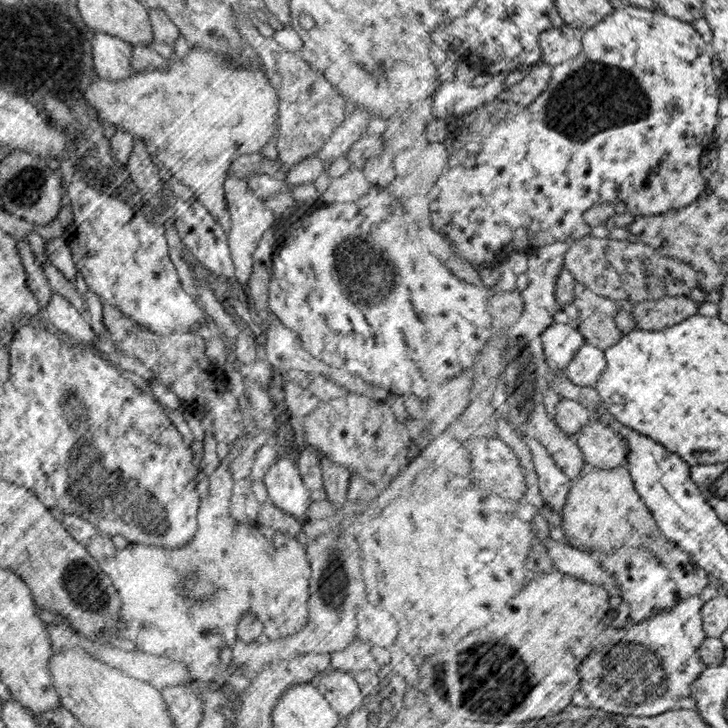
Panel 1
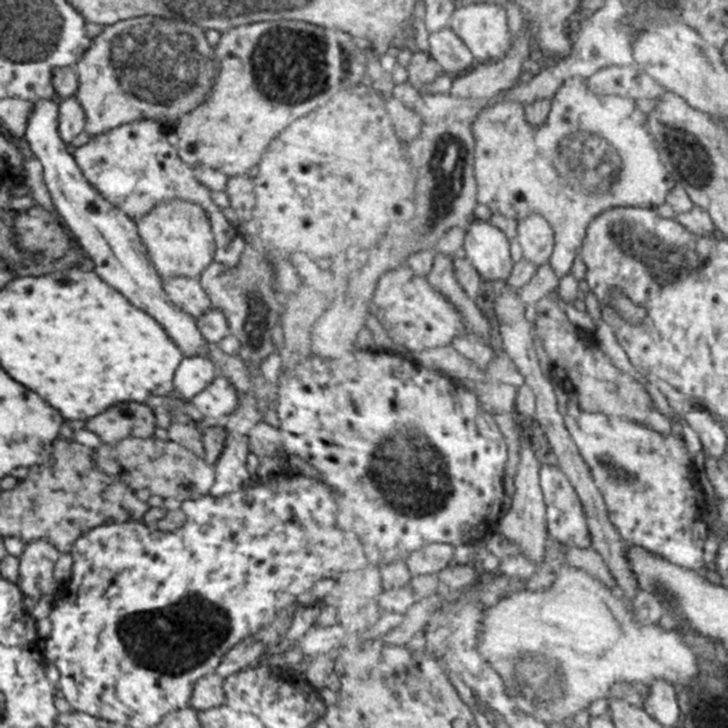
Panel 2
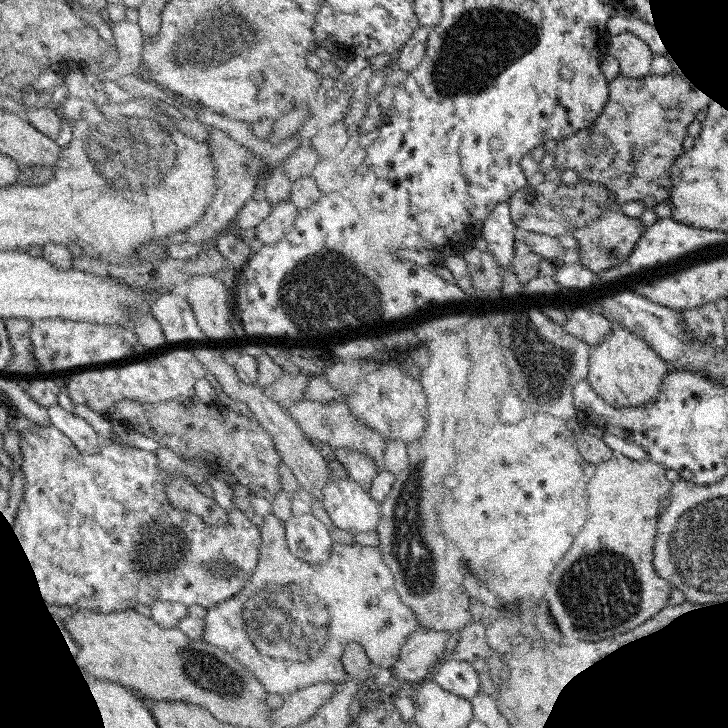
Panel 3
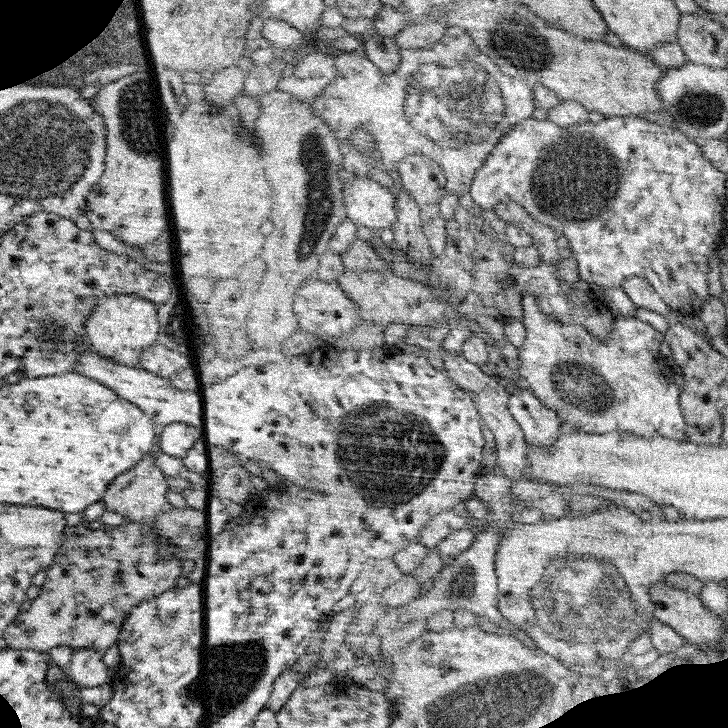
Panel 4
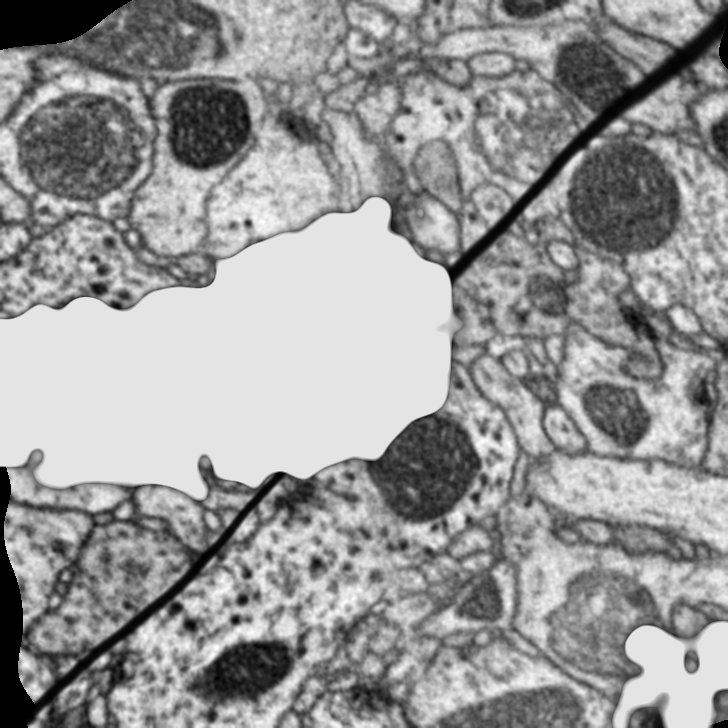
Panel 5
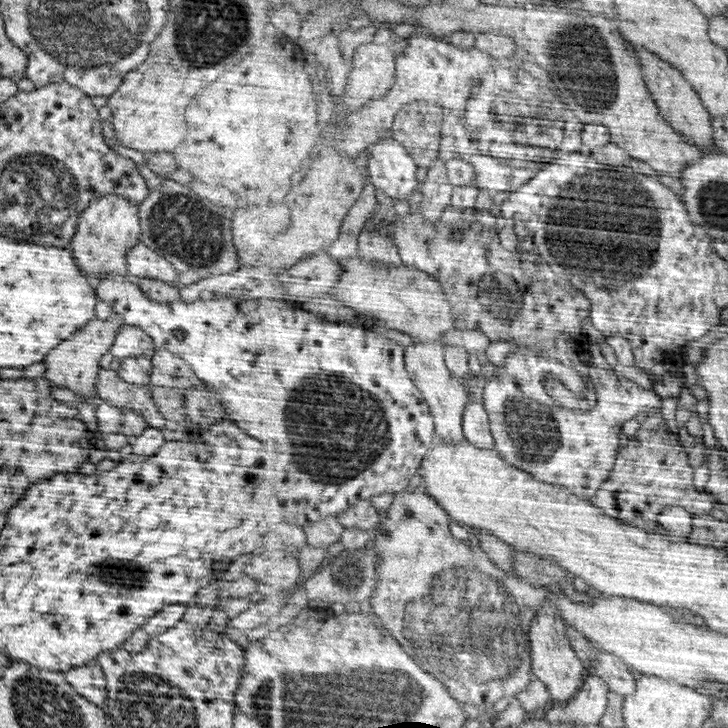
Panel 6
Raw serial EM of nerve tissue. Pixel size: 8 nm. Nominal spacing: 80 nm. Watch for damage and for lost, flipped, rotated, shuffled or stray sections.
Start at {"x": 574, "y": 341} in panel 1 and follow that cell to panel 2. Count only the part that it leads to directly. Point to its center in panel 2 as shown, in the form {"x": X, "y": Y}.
{"x": 219, "y": 399}

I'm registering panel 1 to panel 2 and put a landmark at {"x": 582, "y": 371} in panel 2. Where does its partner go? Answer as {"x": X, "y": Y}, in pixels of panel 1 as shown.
{"x": 195, "y": 379}

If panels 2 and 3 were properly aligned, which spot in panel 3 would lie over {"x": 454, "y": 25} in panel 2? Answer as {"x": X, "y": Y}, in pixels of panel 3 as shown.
{"x": 466, "y": 702}

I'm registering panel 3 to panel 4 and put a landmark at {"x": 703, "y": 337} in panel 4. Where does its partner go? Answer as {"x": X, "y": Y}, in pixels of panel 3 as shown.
{"x": 20, "y": 399}

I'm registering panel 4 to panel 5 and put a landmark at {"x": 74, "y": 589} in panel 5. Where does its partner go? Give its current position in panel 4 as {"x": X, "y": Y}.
{"x": 49, "y": 587}

